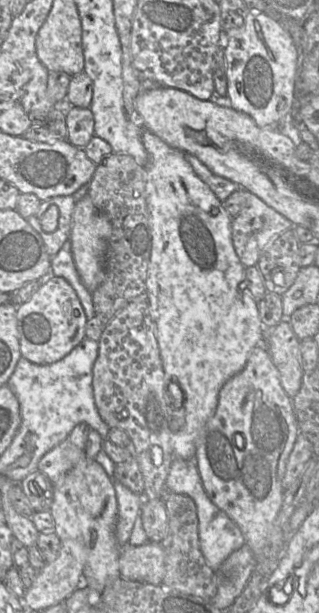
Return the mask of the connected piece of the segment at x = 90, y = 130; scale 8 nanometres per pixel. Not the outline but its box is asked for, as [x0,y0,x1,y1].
[66,102,94,148]

